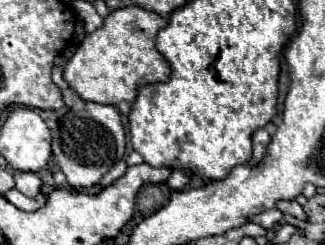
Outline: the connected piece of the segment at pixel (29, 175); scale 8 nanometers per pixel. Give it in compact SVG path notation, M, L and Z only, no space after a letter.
M16 172L16 188L28 196L28 198L36 198L40 188L42 188L42 180L34 174L34 172Z

